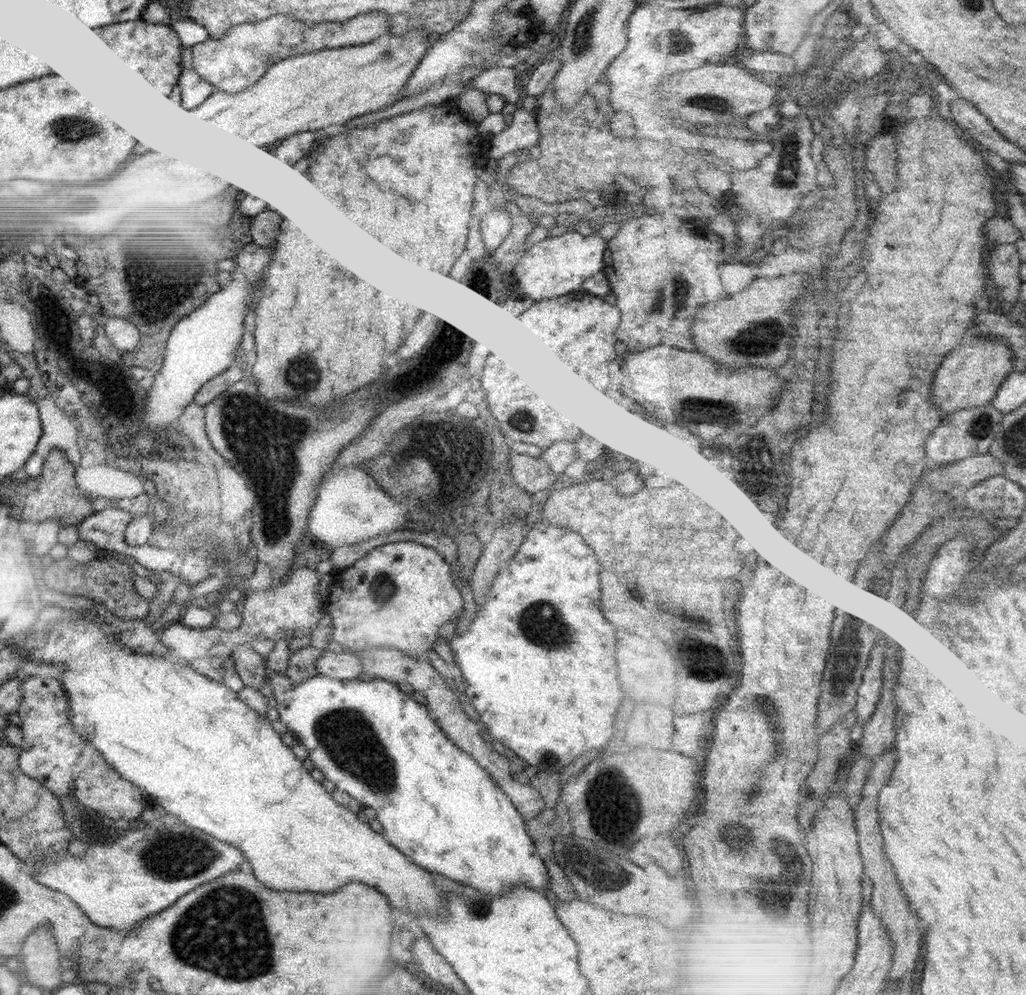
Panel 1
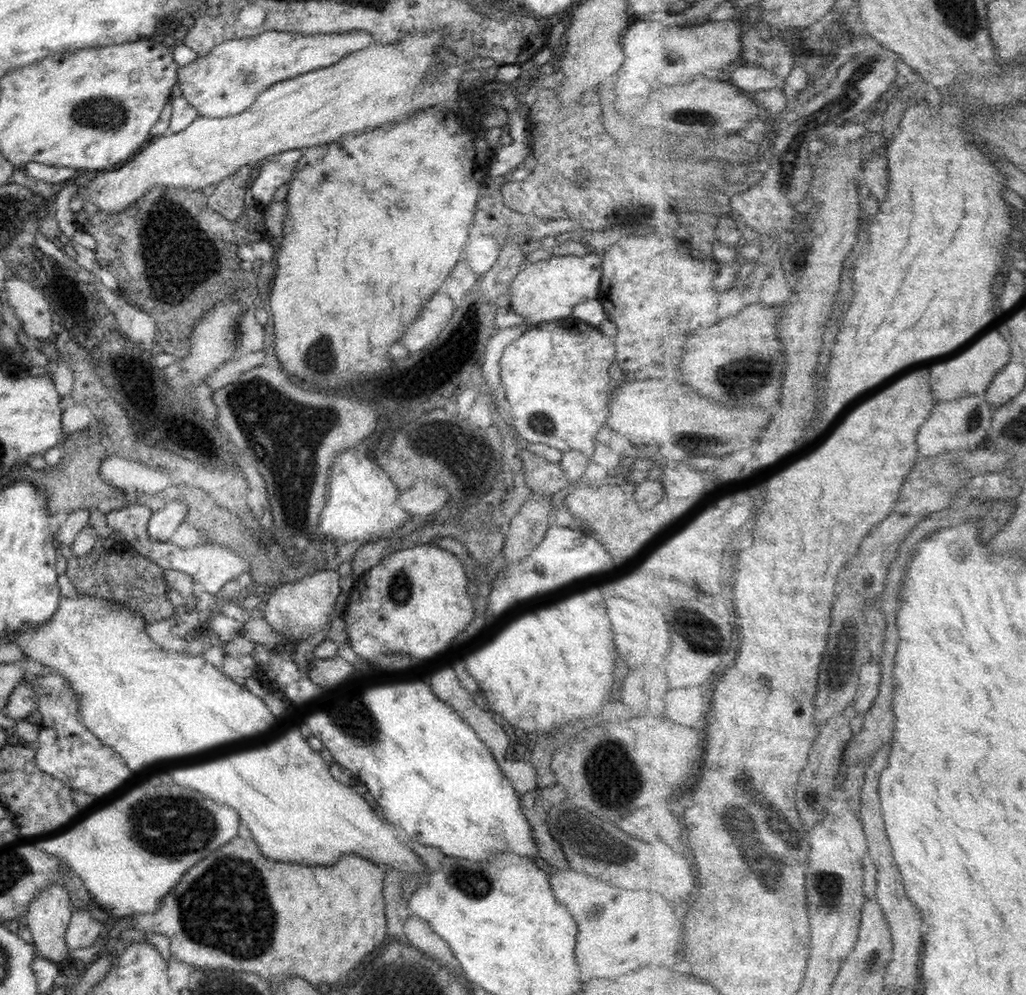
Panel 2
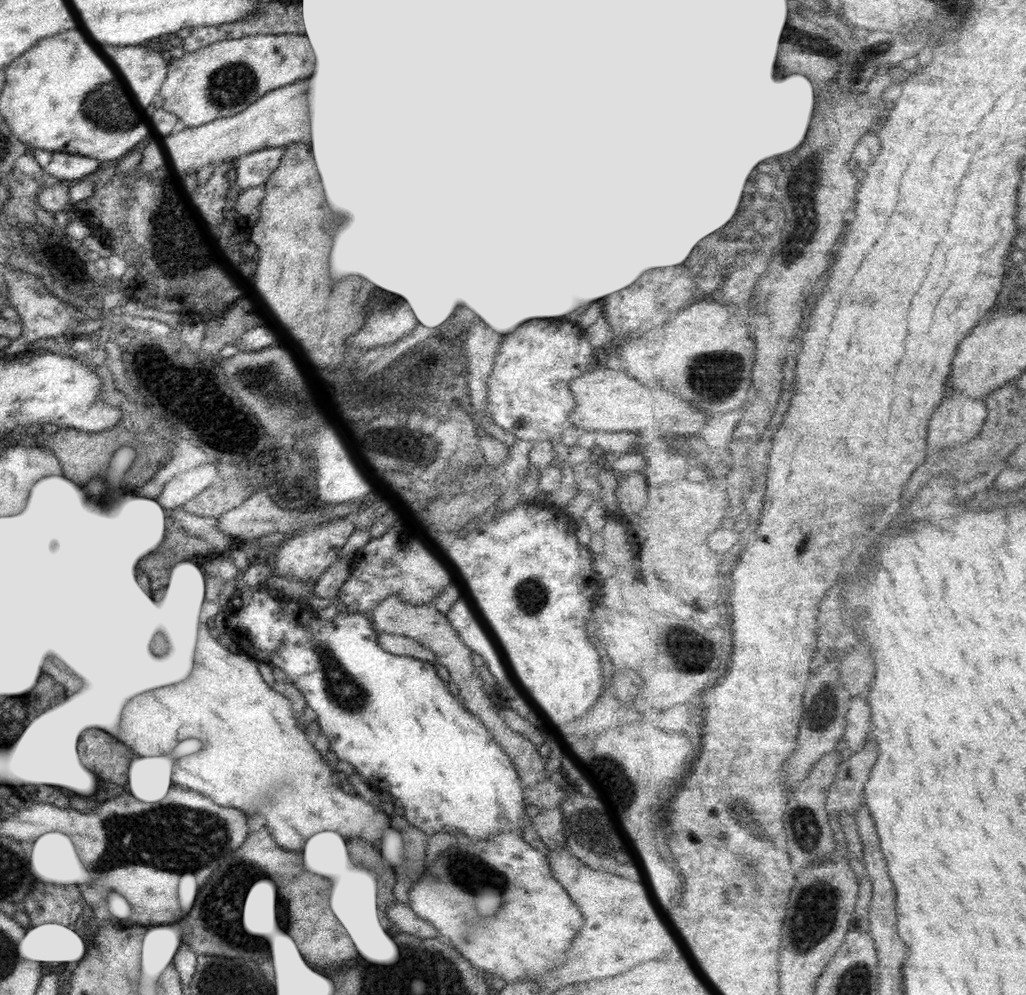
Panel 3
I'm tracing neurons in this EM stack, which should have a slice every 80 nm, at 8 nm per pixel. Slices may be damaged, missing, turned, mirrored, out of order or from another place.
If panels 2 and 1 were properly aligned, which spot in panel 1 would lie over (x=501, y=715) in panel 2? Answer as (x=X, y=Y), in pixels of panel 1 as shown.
(x=504, y=743)

